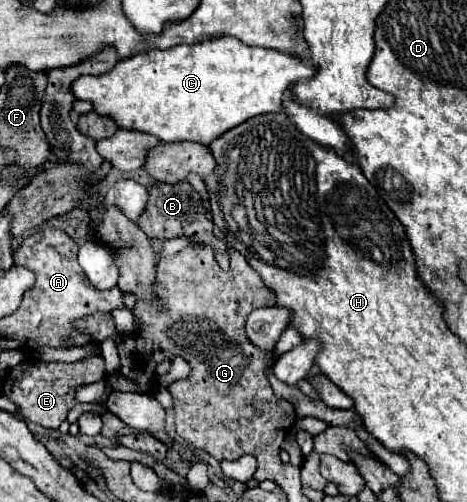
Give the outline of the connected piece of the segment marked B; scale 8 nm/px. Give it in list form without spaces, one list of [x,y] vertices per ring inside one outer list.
[[[178,181],[174,185],[170,183],[154,183],[148,187],[148,203],[144,211],[140,213],[138,227],[150,237],[150,239],[172,239],[172,237],[188,237],[192,245],[208,245],[216,251],[216,261],[222,271],[228,269],[230,255],[226,251],[226,243],[214,235],[214,223],[208,219],[206,209],[202,205],[202,197],[192,189],[188,181]]]

